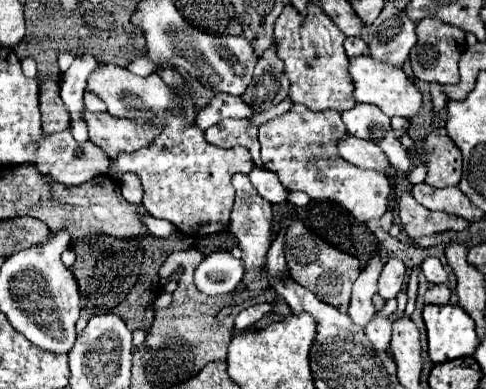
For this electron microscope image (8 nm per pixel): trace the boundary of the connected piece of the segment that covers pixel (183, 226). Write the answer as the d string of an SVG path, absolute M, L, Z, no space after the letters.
M99 65L87 81L87 91L99 95L113 117L125 117L139 125L151 123L161 127L157 141L149 147L135 153L119 153L107 171L109 177L119 179L125 173L135 173L143 183L143 205L149 215L173 223L183 235L203 237L221 233L229 227L229 213L235 199L231 177L253 169L253 159L247 147L239 145L223 149L207 143L203 129L195 123L185 123L181 103L157 73L137 77L117 65Z

